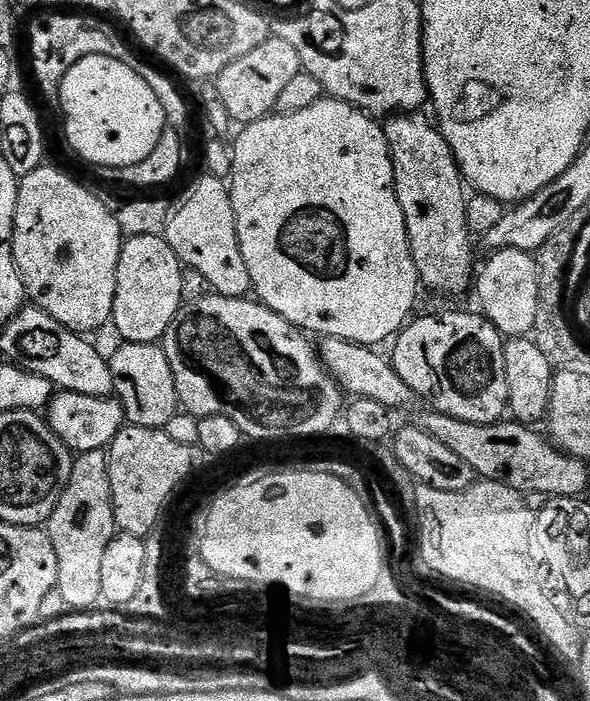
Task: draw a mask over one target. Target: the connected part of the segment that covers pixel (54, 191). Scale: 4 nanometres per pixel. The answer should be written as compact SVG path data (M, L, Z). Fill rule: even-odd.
M38 167L19 177L12 253L20 276L24 279L27 299L72 332L90 334L88 332L98 331L112 318L122 233L113 209L108 209L94 193L87 192L78 181L71 180L66 173L48 167Z

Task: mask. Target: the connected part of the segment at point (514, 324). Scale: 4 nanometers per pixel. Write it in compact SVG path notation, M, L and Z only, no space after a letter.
M507 248L502 252L495 251L488 265L475 277L474 293L480 299L479 311L488 319L501 336L505 338L524 338L536 327L538 310L540 309L540 271L533 253Z

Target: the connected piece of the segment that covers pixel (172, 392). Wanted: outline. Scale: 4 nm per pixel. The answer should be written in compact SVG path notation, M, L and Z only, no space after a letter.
M155 344L119 345L121 348L108 361L113 372L115 399L120 401L129 425L137 428L164 428L170 418L181 411L178 390L174 386L174 370L170 370L170 358L166 358L163 347Z

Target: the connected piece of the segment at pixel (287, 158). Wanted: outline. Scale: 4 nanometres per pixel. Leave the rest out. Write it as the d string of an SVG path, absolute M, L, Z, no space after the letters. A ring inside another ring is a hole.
M325 98L314 102L314 106L306 110L298 110L298 114L273 114L262 120L255 120L241 132L244 133L237 138L236 146L234 144L231 149L233 172L230 177L230 191L242 258L246 262L246 270L250 270L252 286L259 303L286 318L295 328L308 334L317 332L317 337L320 338L333 336L339 340L369 346L380 346L383 340L391 341L409 323L413 315L412 307L416 304L416 295L422 292L422 285L410 250L406 218L402 214L402 206L398 206L392 155L383 127L369 113L360 111L353 104Z

